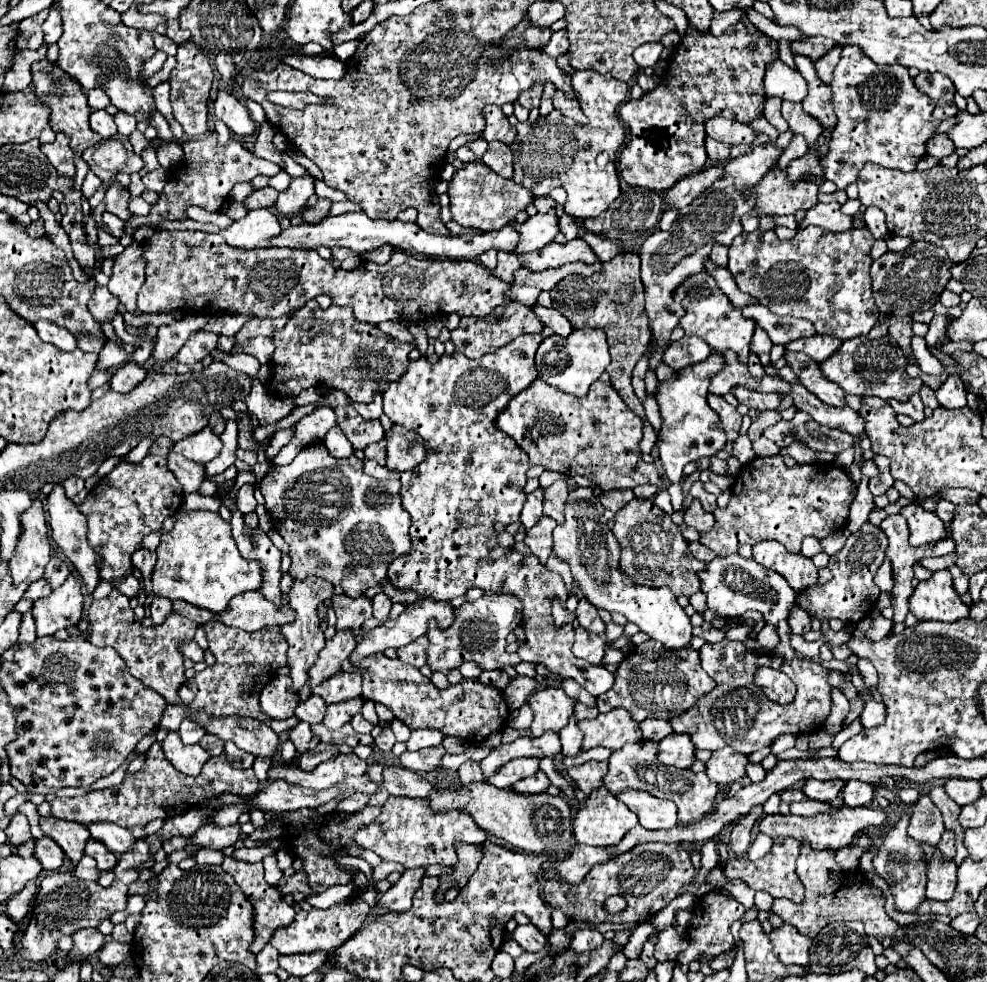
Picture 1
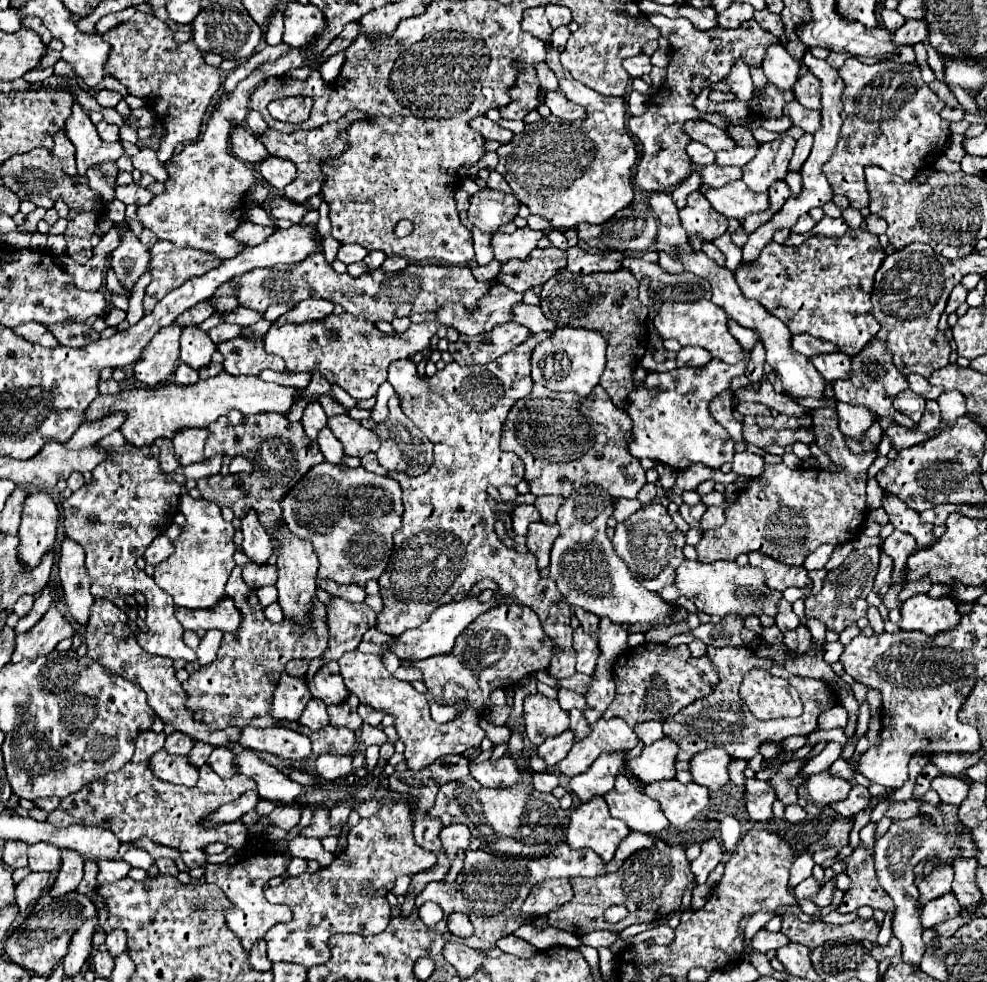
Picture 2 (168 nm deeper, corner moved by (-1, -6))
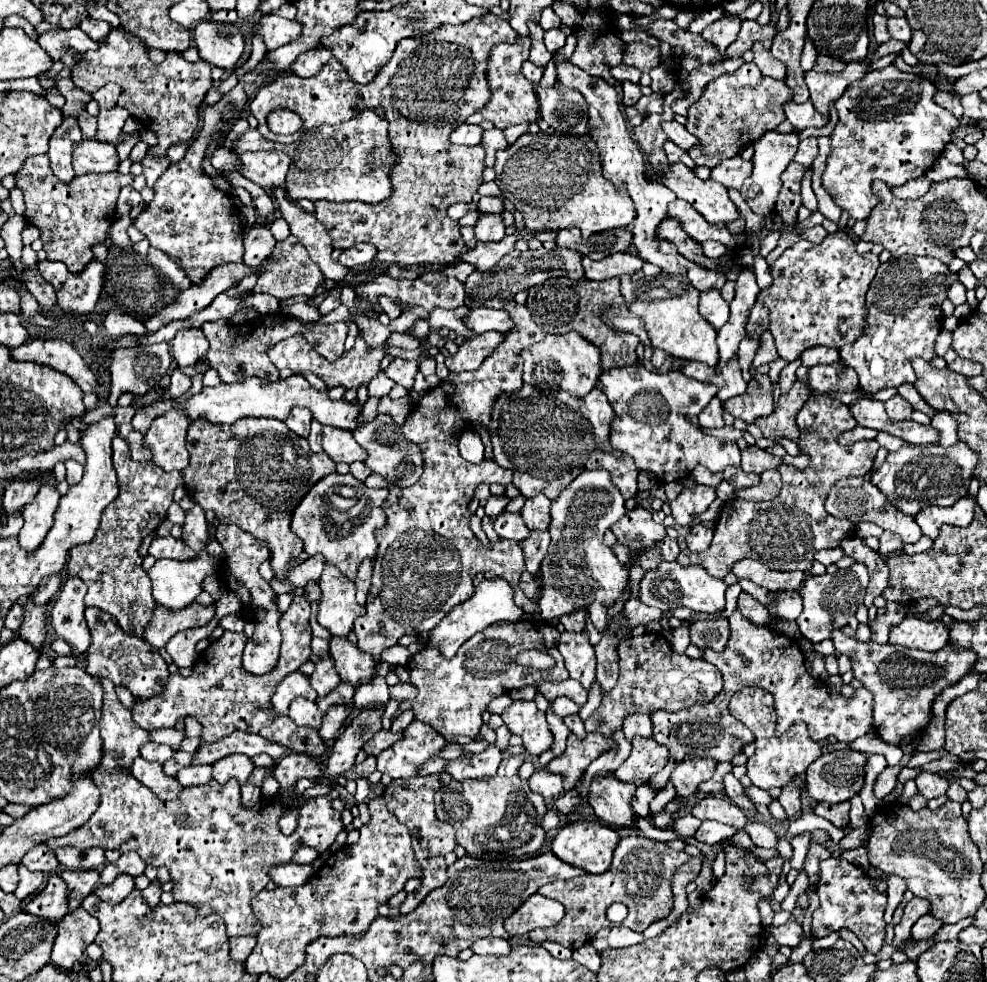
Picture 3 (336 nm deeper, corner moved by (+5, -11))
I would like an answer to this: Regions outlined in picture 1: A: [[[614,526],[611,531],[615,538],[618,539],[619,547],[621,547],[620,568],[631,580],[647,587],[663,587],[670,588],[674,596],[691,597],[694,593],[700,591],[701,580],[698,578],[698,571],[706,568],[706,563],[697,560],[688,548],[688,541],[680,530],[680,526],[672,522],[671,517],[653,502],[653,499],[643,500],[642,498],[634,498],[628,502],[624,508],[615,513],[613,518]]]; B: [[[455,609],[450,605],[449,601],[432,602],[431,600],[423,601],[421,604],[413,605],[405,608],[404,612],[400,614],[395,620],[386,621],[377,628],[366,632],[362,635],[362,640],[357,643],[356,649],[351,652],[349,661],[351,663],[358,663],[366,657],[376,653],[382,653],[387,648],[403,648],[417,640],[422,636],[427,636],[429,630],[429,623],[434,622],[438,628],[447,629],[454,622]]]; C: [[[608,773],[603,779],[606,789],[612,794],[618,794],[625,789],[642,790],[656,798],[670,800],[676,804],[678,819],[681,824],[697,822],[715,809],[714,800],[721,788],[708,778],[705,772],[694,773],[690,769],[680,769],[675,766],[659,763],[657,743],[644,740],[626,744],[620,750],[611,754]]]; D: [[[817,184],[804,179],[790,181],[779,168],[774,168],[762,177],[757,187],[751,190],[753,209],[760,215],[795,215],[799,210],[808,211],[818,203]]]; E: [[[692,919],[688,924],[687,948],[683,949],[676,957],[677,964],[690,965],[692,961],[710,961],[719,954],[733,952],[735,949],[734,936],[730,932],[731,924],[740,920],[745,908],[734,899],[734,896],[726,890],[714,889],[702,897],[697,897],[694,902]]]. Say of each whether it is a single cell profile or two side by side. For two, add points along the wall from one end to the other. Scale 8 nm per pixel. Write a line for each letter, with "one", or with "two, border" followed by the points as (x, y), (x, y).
A: one
B: one
C: one
D: one
E: one

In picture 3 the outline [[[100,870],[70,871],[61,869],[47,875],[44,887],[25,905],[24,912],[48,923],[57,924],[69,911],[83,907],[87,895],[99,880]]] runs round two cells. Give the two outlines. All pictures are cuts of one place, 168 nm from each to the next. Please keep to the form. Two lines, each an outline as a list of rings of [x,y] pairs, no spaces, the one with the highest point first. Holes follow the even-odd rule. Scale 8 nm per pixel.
[[[61,869],[59,872],[62,882],[65,882],[68,902],[68,910],[74,911],[83,907],[87,895],[99,880],[100,870],[88,869],[87,871],[70,871]]]
[[[58,873],[47,875],[46,887],[25,905],[24,912],[35,915],[48,923],[57,924],[64,919],[68,910],[65,882]]]

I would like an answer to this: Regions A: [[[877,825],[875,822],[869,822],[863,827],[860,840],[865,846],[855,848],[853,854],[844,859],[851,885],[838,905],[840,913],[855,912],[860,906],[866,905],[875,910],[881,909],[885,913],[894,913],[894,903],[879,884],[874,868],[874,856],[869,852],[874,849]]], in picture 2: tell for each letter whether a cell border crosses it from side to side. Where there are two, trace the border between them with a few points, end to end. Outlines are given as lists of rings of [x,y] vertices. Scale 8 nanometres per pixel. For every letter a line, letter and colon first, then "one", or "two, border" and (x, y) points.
A: one

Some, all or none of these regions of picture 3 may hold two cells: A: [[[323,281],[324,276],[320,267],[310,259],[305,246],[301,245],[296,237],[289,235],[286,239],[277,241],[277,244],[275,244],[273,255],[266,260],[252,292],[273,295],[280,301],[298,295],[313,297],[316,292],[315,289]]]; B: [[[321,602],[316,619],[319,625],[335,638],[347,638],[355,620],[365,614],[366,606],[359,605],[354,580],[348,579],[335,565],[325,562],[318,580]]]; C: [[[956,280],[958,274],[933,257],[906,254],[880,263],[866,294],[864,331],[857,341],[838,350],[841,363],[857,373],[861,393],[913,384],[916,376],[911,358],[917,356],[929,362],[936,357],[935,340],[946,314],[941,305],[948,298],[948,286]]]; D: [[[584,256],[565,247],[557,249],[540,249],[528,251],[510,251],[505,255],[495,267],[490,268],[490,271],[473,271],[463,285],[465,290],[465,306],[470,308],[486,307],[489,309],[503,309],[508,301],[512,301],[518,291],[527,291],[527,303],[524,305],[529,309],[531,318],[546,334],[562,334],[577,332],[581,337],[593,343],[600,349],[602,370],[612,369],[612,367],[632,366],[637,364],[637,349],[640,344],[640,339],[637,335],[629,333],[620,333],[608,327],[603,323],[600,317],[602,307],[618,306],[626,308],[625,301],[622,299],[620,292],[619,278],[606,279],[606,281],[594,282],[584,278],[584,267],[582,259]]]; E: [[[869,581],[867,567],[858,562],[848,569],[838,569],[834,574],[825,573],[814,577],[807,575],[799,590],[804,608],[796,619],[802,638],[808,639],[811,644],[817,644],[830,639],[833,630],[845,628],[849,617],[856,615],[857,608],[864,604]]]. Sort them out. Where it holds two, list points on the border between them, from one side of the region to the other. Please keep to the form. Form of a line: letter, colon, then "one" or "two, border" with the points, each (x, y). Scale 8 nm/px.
A: one
B: one
C: one
D: two, border (584, 278), (574, 280), (567, 277), (551, 277), (526, 290)
E: one

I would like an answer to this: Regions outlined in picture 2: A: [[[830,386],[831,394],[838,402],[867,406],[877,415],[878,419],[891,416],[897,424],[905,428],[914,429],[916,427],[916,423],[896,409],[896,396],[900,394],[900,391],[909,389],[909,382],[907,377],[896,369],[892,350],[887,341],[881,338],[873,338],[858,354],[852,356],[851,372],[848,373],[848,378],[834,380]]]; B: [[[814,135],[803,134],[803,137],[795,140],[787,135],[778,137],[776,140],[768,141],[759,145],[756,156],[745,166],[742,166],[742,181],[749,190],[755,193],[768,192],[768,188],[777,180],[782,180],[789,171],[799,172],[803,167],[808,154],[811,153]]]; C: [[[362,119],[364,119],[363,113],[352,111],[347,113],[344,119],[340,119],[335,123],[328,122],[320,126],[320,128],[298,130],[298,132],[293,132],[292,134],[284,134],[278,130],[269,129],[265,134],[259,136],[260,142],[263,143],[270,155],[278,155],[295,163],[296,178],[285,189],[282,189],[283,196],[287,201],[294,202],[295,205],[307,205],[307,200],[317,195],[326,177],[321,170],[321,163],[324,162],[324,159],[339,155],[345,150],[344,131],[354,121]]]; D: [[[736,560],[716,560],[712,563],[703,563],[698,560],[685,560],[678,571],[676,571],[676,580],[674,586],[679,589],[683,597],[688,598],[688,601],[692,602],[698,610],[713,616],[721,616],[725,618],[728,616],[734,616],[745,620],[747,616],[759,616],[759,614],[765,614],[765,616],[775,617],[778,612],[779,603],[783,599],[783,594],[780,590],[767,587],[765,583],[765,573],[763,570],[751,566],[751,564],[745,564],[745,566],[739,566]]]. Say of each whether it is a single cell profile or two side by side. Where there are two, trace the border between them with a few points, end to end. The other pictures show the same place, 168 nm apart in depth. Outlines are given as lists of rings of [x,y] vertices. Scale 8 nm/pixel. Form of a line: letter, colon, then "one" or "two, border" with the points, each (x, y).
A: one
B: two, border (796, 140), (787, 167), (790, 170)
C: one
D: one

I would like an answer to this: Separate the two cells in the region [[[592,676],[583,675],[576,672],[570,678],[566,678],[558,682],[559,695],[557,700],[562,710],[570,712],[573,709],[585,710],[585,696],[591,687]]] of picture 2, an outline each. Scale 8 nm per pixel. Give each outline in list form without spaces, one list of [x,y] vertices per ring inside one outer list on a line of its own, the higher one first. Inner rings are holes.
[[[576,672],[570,678],[566,678],[558,682],[559,689],[569,689],[581,696],[586,696],[591,687],[592,676],[583,675],[580,672]]]
[[[560,688],[558,690],[559,695],[557,696],[557,700],[562,710],[570,712],[573,709],[576,710],[585,710],[586,701],[585,697],[577,694],[577,692],[573,692],[573,690]]]

